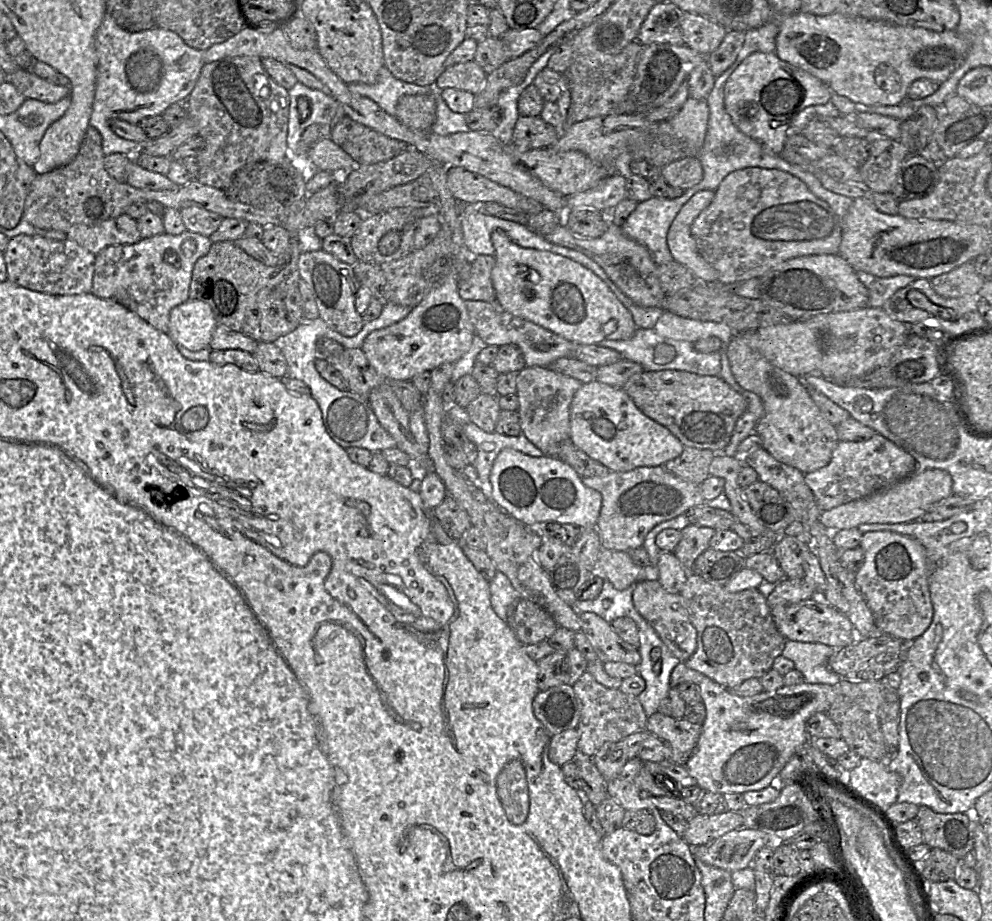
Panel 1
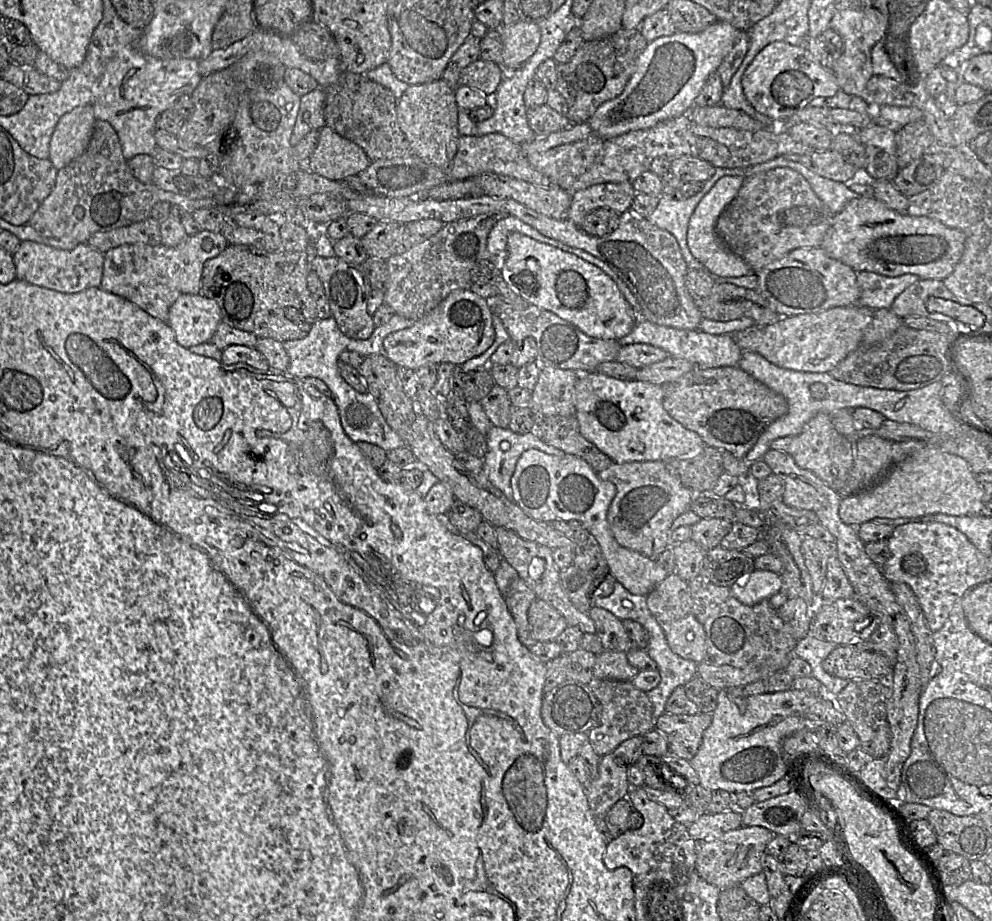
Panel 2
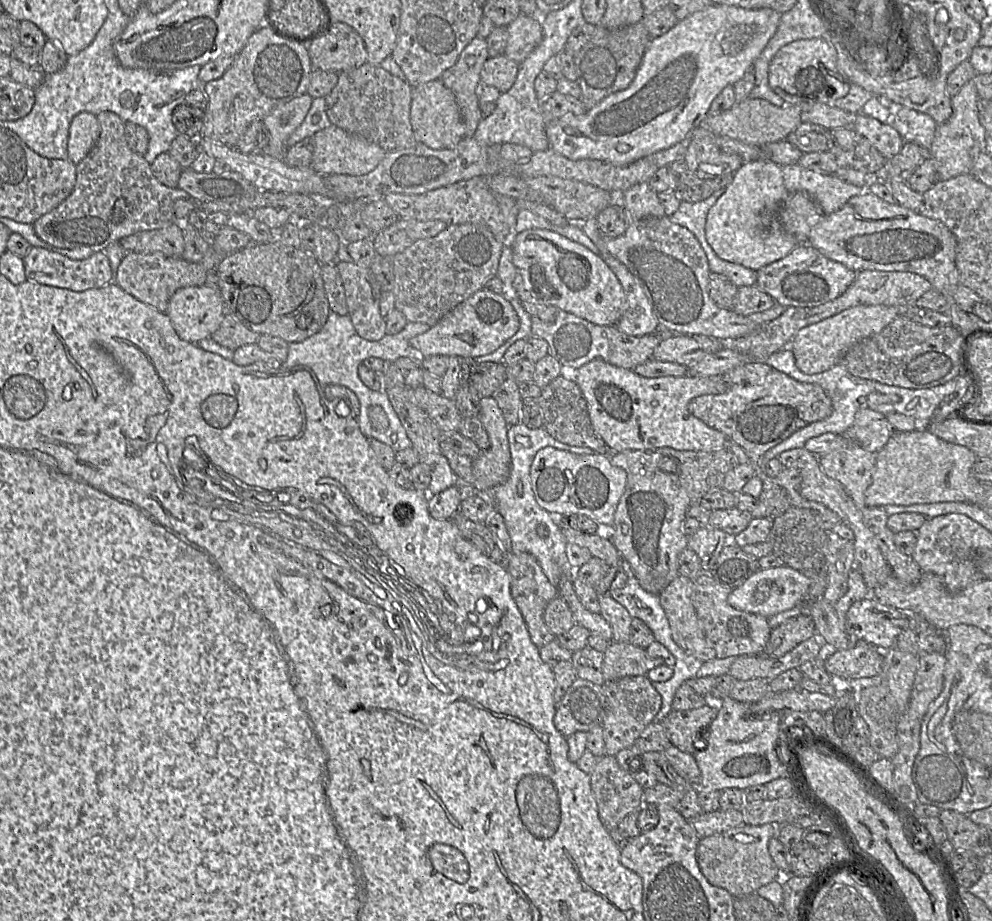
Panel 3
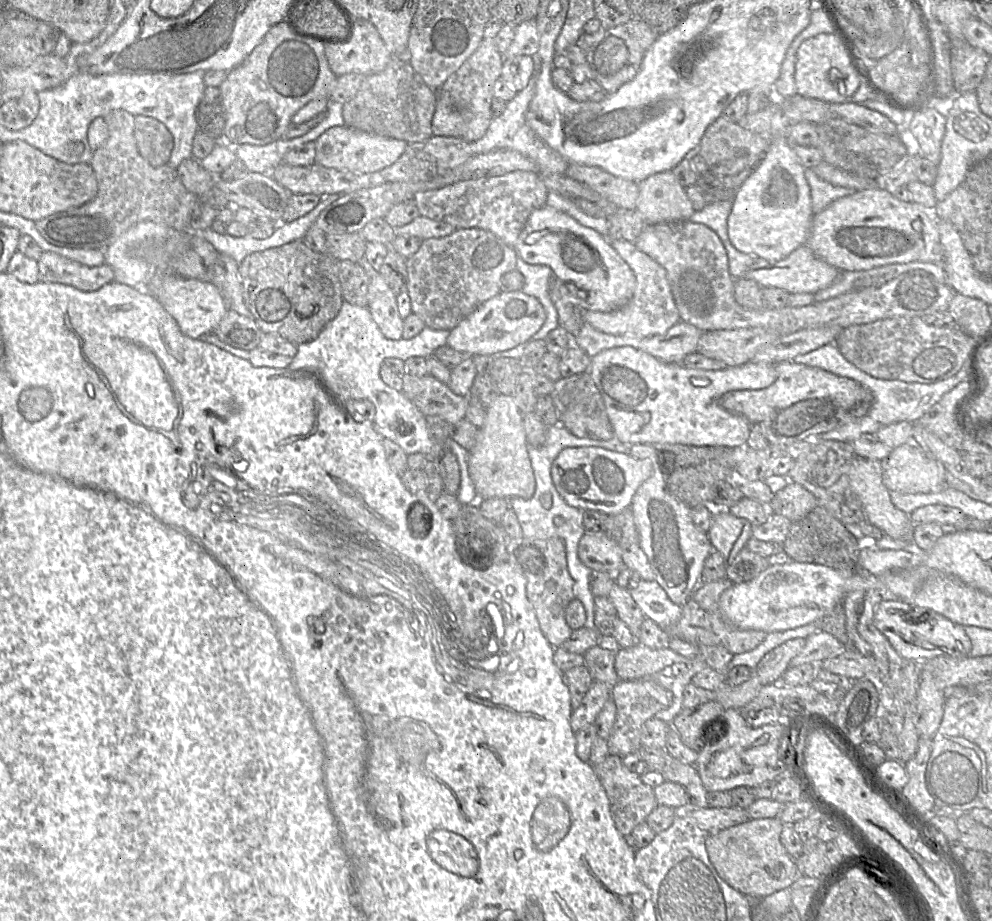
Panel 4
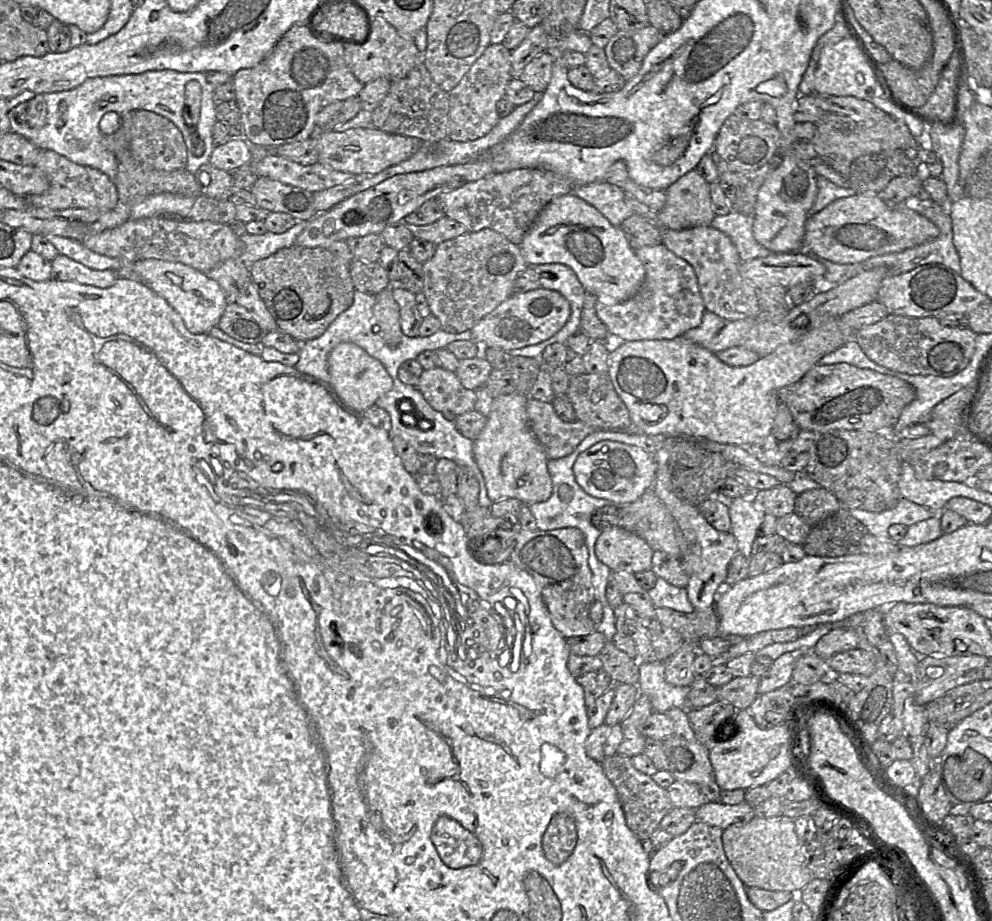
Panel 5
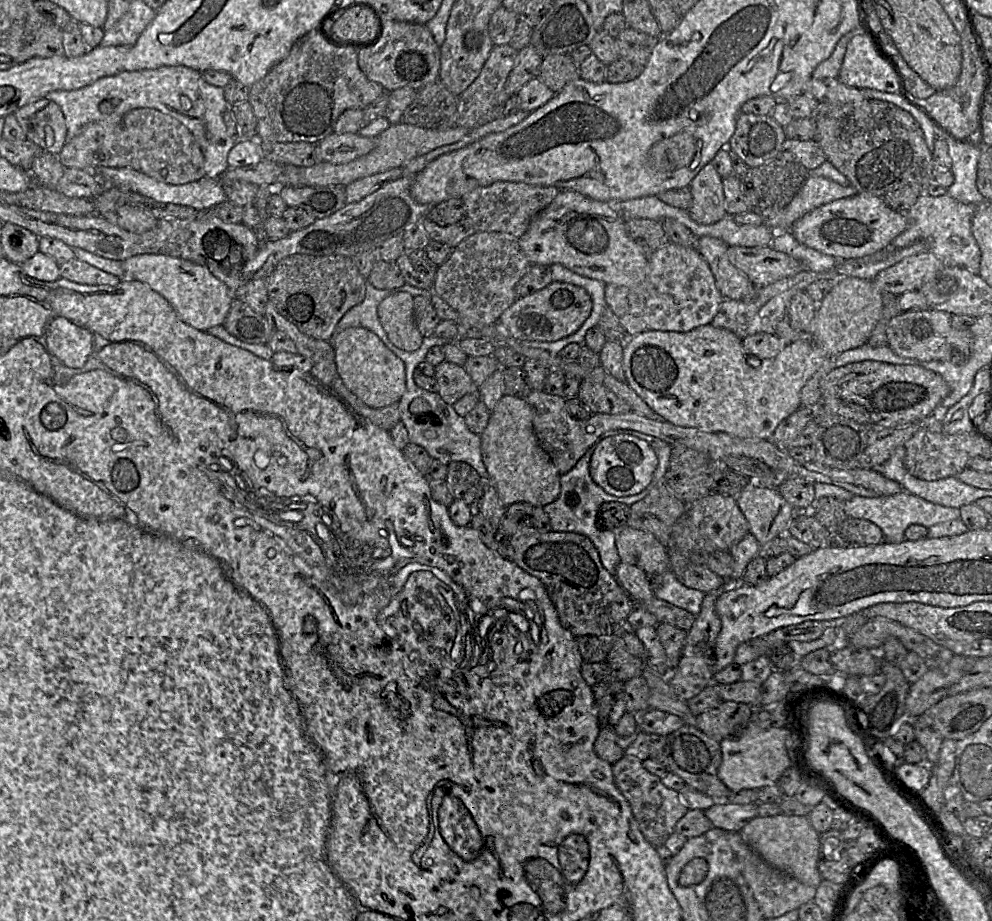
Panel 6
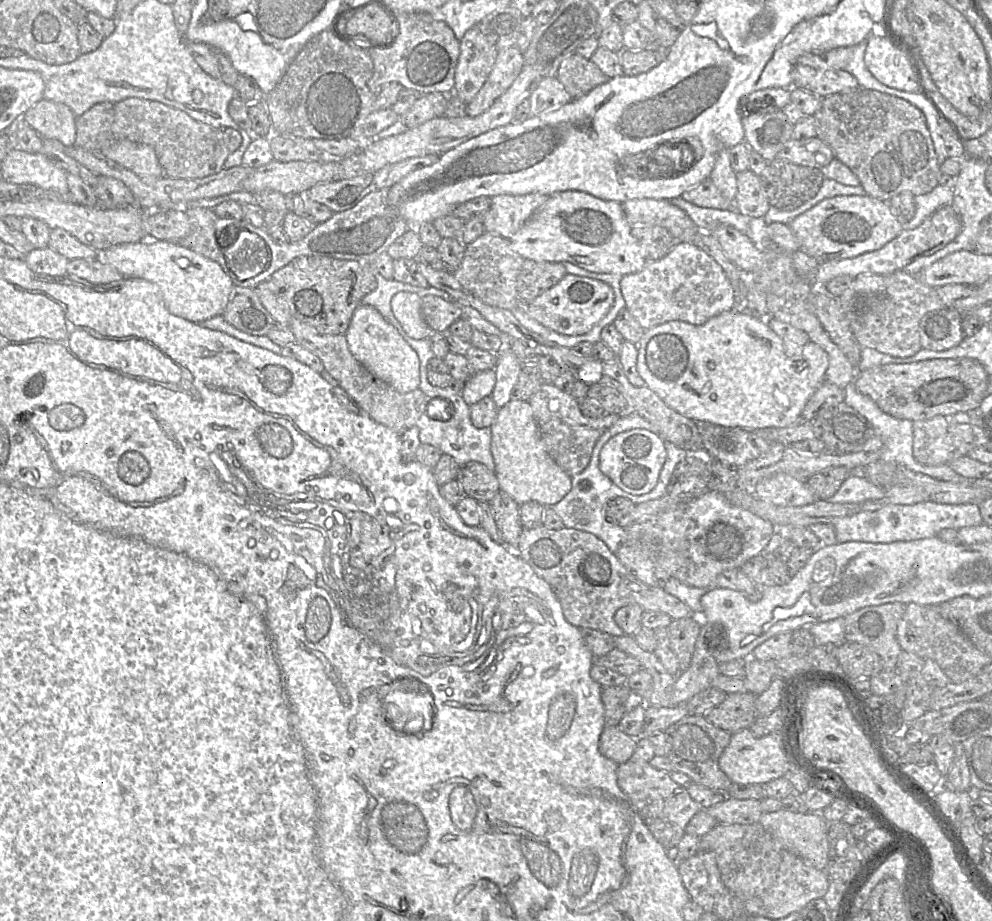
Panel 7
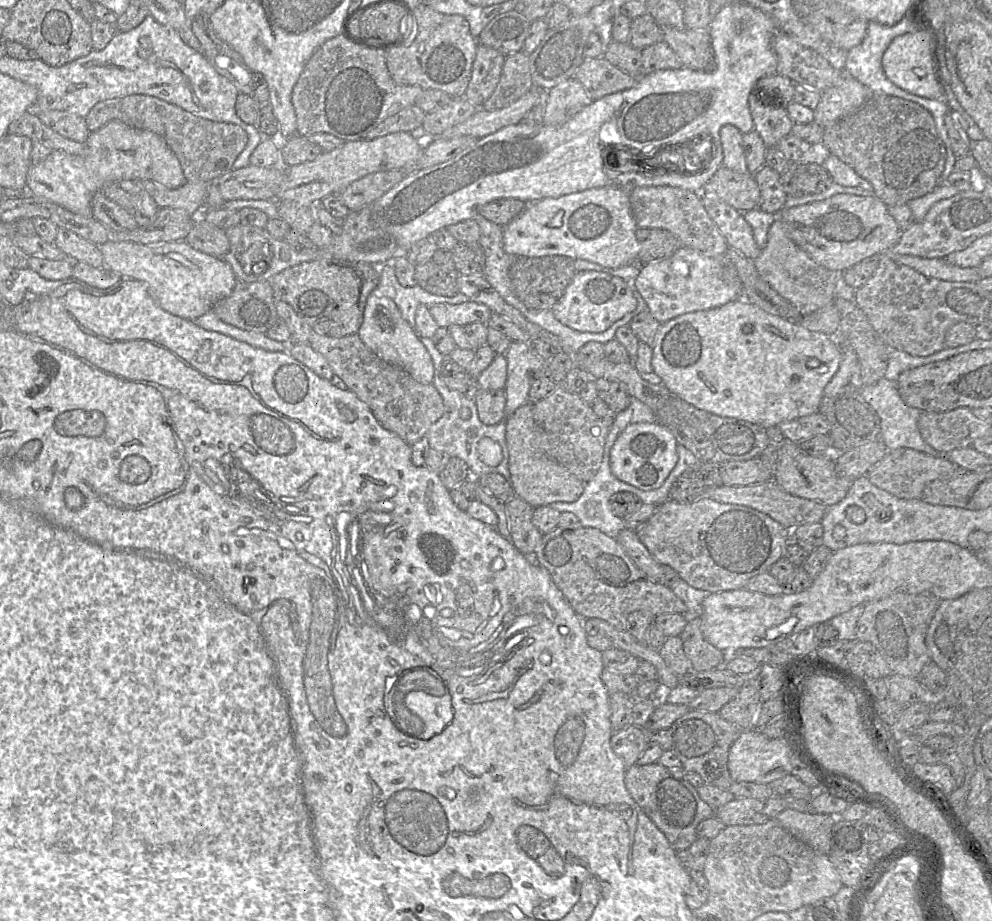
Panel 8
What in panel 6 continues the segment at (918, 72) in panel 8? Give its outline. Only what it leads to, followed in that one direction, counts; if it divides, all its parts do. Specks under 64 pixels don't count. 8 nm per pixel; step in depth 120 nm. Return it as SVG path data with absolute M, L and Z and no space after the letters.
M869 25L861 34L853 36L847 44L843 62L837 76L845 85L870 88L889 93L901 93L902 85L895 61L888 56L869 33Z

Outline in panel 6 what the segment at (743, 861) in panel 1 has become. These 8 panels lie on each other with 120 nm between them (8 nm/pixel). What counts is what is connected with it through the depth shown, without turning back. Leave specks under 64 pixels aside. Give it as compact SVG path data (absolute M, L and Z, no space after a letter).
M785 814L757 816L750 820L739 833L743 841L772 867L808 886L817 887L823 880L818 870L820 834L813 828L807 816Z

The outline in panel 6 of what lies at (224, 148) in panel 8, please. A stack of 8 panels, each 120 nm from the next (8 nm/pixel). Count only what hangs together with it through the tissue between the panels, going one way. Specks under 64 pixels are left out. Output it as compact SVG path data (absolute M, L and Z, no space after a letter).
M136 108L122 117L87 123L64 144L57 158L65 168L128 167L174 185L205 177L204 155L190 130L153 108Z

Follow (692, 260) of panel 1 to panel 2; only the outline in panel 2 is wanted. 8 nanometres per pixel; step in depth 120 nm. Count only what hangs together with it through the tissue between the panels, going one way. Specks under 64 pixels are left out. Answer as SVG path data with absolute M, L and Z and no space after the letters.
M726 176L719 179L701 199L689 221L687 244L691 254L709 273L719 277L741 277L752 272L745 260L726 246L715 229L719 216L736 197L744 180L743 176Z

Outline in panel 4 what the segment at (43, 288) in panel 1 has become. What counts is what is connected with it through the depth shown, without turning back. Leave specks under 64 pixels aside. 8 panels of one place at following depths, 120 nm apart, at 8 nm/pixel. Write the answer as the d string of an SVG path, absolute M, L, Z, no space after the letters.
M44 251L37 260L39 280L73 286L82 291L95 291L114 280L110 265L87 266L55 252Z

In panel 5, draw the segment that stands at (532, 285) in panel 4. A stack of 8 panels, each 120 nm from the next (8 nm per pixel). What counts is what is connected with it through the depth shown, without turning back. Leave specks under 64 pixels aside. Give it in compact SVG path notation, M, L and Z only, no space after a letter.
M541 264L535 265L534 269L540 276L540 288L559 292L571 305L571 316L557 334L541 343L520 348L520 356L539 358L547 346L566 343L569 337L579 331L587 292L575 272L564 264Z

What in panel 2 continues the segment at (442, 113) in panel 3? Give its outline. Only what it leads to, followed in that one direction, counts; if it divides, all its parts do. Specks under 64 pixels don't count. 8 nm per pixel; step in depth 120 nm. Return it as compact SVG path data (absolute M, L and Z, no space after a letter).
M444 80L410 85L398 100L396 112L399 126L410 144L410 153L446 170L452 163L458 148L458 114L460 108L455 99L455 89Z

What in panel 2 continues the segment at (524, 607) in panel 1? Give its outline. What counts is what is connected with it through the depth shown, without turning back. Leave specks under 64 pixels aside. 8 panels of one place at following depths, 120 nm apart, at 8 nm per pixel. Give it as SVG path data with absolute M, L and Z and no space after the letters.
M535 599L528 609L528 624L537 642L552 642L568 627L565 618L553 606Z

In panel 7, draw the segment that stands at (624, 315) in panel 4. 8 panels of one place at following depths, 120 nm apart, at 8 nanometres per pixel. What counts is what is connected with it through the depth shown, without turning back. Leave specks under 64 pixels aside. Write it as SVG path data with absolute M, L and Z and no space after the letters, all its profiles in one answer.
M676 242L661 259L649 262L637 273L623 276L620 290L625 309L646 330L674 320L702 325L718 314L737 309L737 291L723 268L688 242Z

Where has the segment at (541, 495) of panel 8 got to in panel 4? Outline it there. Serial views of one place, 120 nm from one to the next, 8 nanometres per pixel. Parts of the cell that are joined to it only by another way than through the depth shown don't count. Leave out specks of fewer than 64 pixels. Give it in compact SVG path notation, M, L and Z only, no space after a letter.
M499 395L486 409L486 418L480 428L474 448L469 455L469 475L473 482L478 500L490 498L529 499L535 493L536 481L528 454L528 442L524 427L524 415L511 395Z

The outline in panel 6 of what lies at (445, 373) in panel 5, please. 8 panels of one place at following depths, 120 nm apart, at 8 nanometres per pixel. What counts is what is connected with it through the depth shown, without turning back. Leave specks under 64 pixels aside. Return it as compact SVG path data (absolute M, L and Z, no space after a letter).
M445 360L435 366L435 380L436 392L450 405L476 389L464 366Z

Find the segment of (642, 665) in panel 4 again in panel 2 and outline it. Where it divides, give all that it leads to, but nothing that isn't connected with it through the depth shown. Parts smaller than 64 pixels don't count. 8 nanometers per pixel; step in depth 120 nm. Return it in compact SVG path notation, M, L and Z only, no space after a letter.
M605 650L596 657L593 675L597 679L631 681L639 670L629 664L627 653Z

